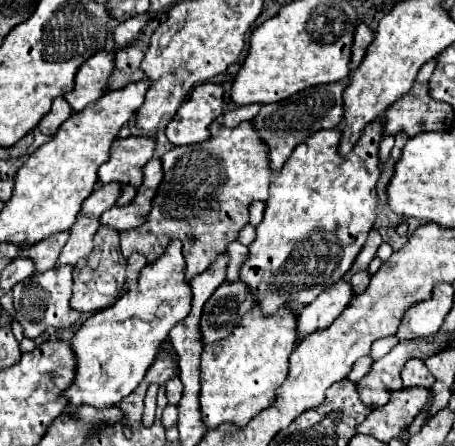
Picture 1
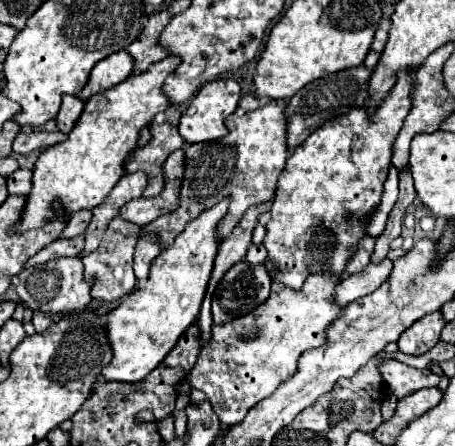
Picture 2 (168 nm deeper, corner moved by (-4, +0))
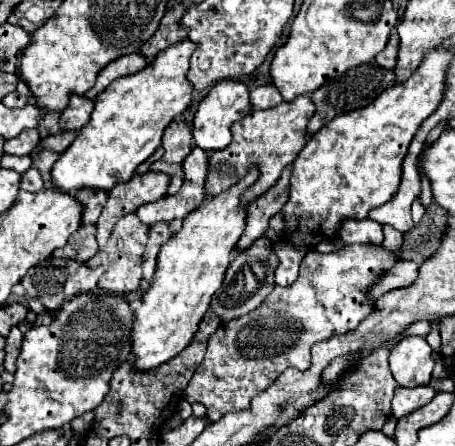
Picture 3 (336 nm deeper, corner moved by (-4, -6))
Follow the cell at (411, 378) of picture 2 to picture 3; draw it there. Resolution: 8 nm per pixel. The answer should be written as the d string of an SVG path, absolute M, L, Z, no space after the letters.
M427 385L427 387L415 387L413 391L405 391L401 387L395 389L395 397L393 397L393 417L399 421L405 415L421 409L425 403L429 403L435 397L435 391Z

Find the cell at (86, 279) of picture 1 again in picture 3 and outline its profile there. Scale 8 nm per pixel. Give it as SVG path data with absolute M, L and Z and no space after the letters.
M129 213L123 219L119 219L119 223L113 229L107 245L101 247L97 251L97 255L87 261L89 267L95 267L95 265L105 267L105 273L99 279L101 289L117 293L117 295L127 295L127 293L131 293L131 291L135 291L139 287L141 275L143 275L141 263L143 263L143 251L145 251L147 237L149 237L149 227L143 225L135 213Z

